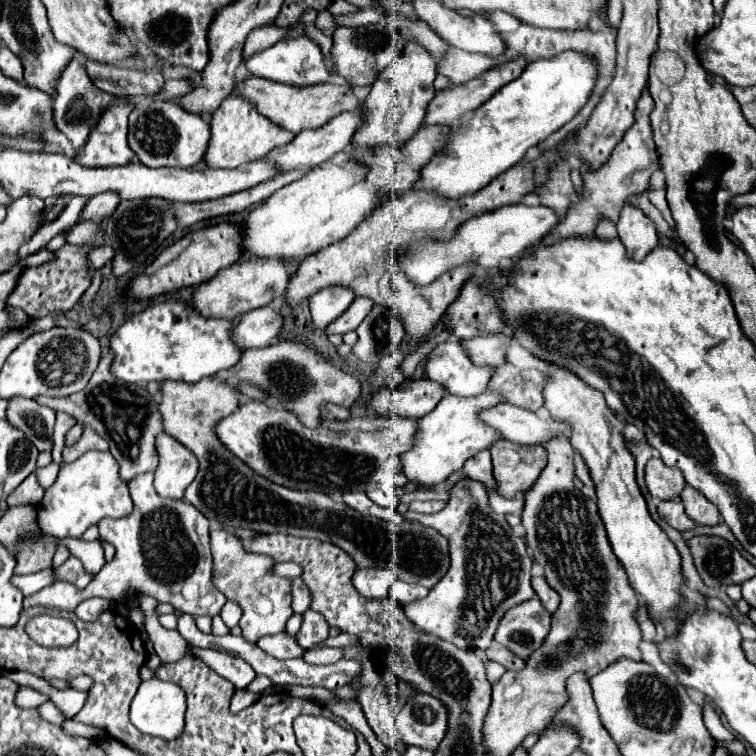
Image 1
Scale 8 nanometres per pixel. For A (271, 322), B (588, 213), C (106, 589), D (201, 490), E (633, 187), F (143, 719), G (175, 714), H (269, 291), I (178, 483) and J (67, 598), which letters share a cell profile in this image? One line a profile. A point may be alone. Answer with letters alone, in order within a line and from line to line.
A
B E
C J
D
F G
H
I

